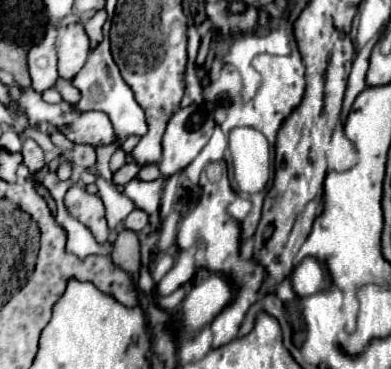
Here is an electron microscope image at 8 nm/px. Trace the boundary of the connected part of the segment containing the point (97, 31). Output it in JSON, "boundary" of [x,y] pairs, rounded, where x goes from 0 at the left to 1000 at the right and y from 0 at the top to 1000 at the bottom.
{"boundary":[[[253,27],[233,54],[223,54],[217,60],[217,87],[223,87],[223,98],[228,98],[228,125],[233,130],[243,130],[253,114],[258,114],[258,70],[263,70],[263,60],[274,54],[274,38],[269,38],[269,27]]]}

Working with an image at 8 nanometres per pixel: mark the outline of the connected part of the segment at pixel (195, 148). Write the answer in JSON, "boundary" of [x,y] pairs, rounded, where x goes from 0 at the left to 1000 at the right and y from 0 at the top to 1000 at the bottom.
{"boundary":[[[555,276],[555,282],[545,282],[545,298],[529,298],[524,282],[514,282],[514,287],[488,282],[478,293],[458,293],[442,309],[442,320],[427,336],[422,369],[417,369],[417,428],[407,439],[407,461],[417,477],[463,466],[519,407],[519,396],[535,385],[545,347],[550,347],[550,298],[560,298],[575,282],[581,276]]]}

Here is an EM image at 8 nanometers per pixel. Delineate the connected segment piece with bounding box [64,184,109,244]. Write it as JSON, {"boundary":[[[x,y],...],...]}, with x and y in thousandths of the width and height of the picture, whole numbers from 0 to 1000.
{"boundary":[[[192,499],[169,523],[164,547],[176,577],[225,618],[233,618],[248,656],[263,661],[279,640],[269,564],[251,528],[228,526],[217,515],[207,499]]]}

